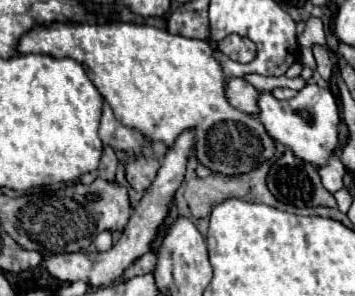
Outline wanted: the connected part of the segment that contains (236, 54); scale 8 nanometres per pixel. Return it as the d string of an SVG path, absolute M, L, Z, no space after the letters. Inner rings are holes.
M240 35L226 37L218 45L218 49L226 53L232 61L240 61L240 63L250 63L256 57L256 45L248 37L240 37Z

